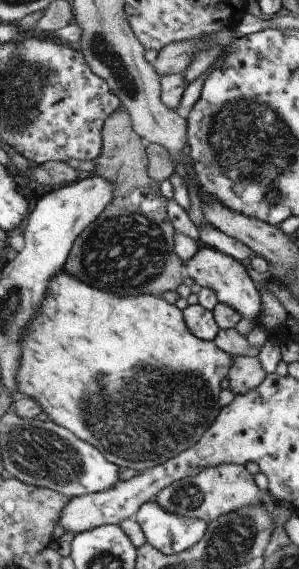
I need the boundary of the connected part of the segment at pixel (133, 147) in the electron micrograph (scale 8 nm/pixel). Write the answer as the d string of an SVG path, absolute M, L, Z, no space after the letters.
M120 108L107 120L104 127L103 155L94 161L94 175L104 176L115 182L116 198L76 239L65 267L66 272L76 276L78 280L88 280L88 284L96 284L96 288L104 288L104 292L114 292L116 296L162 296L168 290L178 290L178 286L184 284L187 275L185 263L174 252L175 225L172 224L169 215L169 200L163 191L164 186L154 180L149 173L148 147L145 139L136 132L132 116L126 109Z

